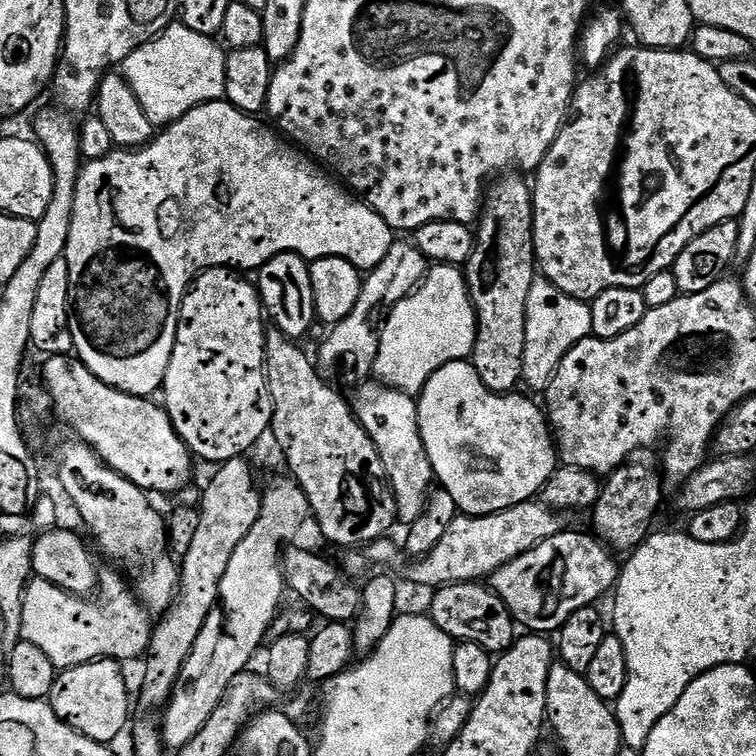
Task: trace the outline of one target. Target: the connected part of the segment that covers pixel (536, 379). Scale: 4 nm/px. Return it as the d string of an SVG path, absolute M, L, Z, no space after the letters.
M538 278L530 286L530 294L526 298L526 350L524 351L523 383L532 388L547 389L552 375L558 370L562 358L578 346L578 342L592 335L591 303L574 298L570 294L562 294L554 282Z

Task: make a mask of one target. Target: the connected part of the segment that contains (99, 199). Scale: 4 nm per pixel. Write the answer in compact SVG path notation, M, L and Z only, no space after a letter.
M211 100L209 104L198 106L194 110L190 110L182 118L178 118L173 124L167 125L163 130L157 131L153 135L152 143L145 148L137 148L135 150L114 150L108 156L103 156L97 160L89 160L81 167L80 173L76 175L76 197L74 198L74 218L70 226L70 238L68 245L63 254L63 259L68 263L70 270L70 310L72 313L68 315L70 318L70 334L72 335L72 346L75 355L84 363L85 366L93 372L103 384L109 384L111 388L117 388L120 392L129 392L131 396L143 396L152 398L163 389L164 379L166 378L166 370L170 366L170 354L174 354L174 342L176 341L176 331L178 330L178 318L180 317L180 307L184 301L184 295L188 293L189 287L193 280L200 275L201 272L209 268L226 268L229 270L241 270L240 268L252 268L258 270L266 262L270 262L270 258L274 258L283 252L293 252L298 254L306 261L321 260L322 258L334 258L340 256L344 260L348 260L351 264L361 270L371 270L377 268L382 262L382 258L386 258L386 254L390 254L390 246L394 243L394 233L390 226L386 226L386 222L382 222L382 218L378 218L378 214L374 214L374 210L370 210L370 206L365 204L363 200L355 195L349 194L327 171L322 170L321 165L315 160L309 158L299 148L293 146L287 139L281 138L267 123L259 124L255 115L247 112L240 112L229 104L227 100Z

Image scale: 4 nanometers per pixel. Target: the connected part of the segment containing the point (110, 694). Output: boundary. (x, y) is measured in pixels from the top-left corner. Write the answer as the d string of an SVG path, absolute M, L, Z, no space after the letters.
M95 660L82 666L65 668L59 673L48 695L54 714L78 734L99 744L111 745L120 735L125 735L130 724L128 716L128 684L124 672L114 660Z

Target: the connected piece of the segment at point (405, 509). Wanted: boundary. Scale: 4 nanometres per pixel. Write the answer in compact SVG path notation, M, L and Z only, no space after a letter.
M365 382L355 392L356 421L364 427L366 434L370 434L370 442L374 442L382 458L382 466L386 466L388 481L396 495L396 519L401 525L410 526L427 506L434 487L432 463L422 442L417 401L405 392L379 382Z

